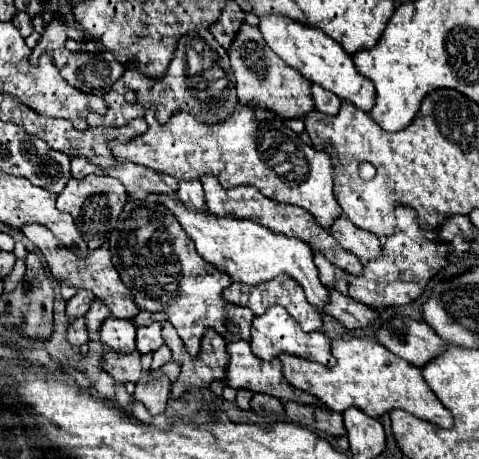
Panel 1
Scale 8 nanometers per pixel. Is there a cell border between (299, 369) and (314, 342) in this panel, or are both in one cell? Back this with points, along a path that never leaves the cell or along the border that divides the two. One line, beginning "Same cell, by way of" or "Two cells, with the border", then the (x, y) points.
Two cells, with the border (279, 359), (281, 355), (289, 354), (323, 364), (327, 367), (334, 367), (337, 360), (331, 351), (332, 340)

